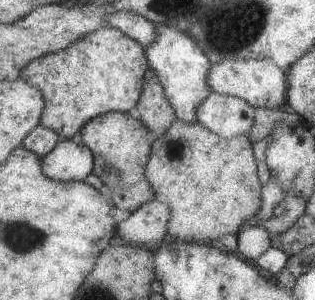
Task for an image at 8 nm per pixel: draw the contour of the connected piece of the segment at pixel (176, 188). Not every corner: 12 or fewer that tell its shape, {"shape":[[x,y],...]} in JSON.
{"shape":[[175,119],[143,176],[168,238],[214,243],[261,206],[245,134]]}

